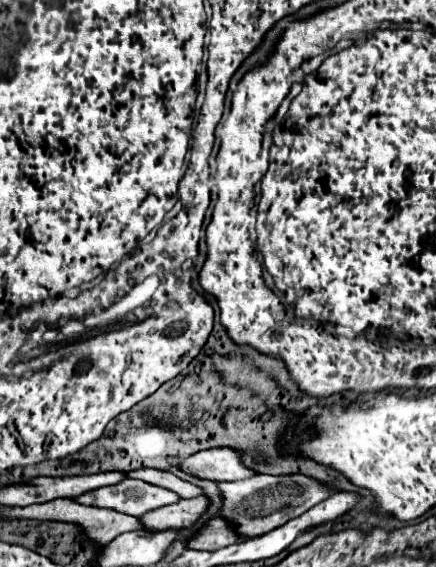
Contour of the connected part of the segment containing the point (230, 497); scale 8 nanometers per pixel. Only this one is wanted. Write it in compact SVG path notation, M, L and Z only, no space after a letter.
M300 472L282 474L282 476L256 474L246 480L220 482L218 488L224 494L222 516L228 518L232 524L236 524L236 528L244 536L262 536L338 492L338 488L334 484L316 480L316 478L300 474Z

